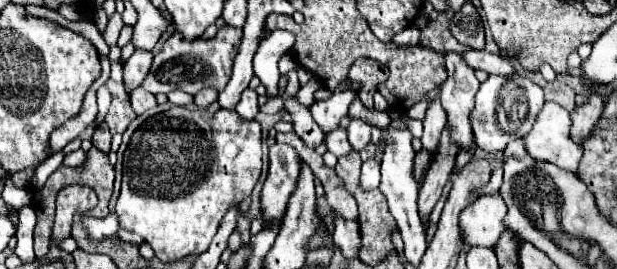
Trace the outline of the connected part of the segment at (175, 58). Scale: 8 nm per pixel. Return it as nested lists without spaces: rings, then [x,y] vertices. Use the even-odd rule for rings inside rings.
[[[223,25],[213,39],[185,39],[179,31],[175,31],[163,45],[163,49],[155,55],[153,67],[143,81],[143,87],[157,93],[169,93],[173,89],[181,89],[189,95],[195,95],[201,89],[213,87],[217,91],[223,91],[223,85],[231,79],[233,59],[235,53],[239,53],[239,41],[243,39],[243,29],[235,29],[231,25]]]

